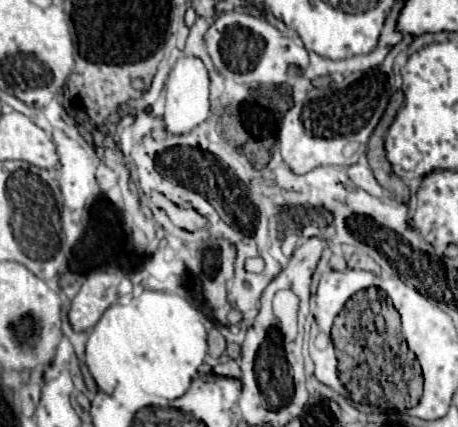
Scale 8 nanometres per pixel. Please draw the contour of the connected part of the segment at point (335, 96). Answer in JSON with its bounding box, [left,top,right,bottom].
[278,46,400,174]

